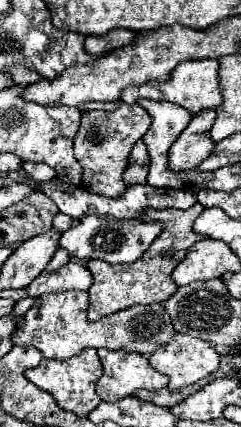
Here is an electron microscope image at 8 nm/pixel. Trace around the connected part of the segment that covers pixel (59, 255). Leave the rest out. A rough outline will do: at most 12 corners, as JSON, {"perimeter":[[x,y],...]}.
{"perimeter":[[57,249],[45,271],[55,273],[69,261],[65,249]]}

